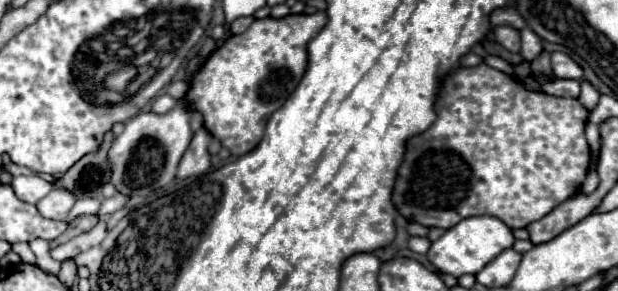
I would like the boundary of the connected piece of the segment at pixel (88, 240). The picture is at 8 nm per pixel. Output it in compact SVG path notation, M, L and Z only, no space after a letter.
M101 219L91 231L81 233L79 237L71 239L71 241L65 243L65 245L55 247L55 249L53 249L53 259L55 259L55 261L73 259L73 257L77 257L79 253L83 253L83 251L99 245L99 243L105 239L105 235L107 235L107 229L105 229L105 221Z

